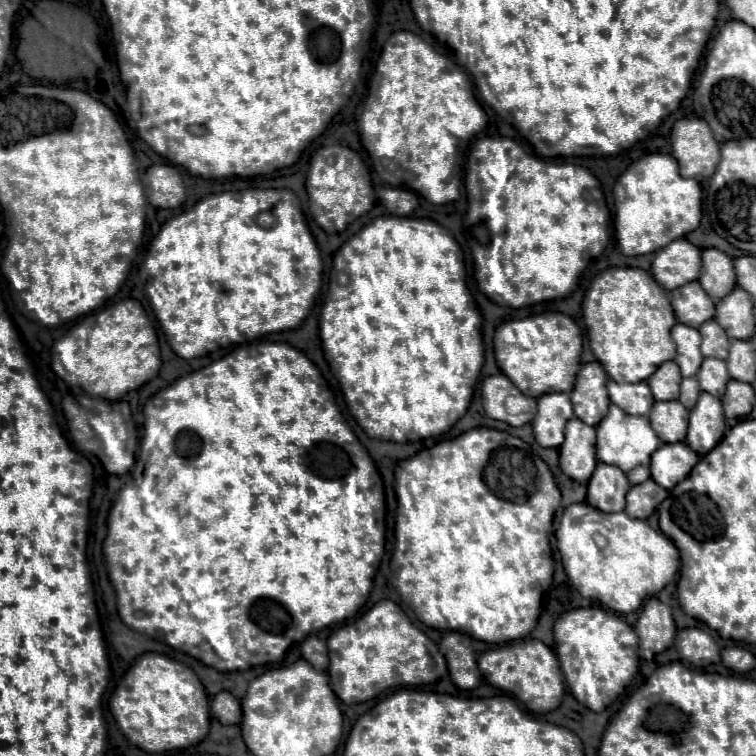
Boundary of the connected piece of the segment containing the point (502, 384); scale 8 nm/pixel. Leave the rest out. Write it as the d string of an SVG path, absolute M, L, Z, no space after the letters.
M495 374L483 380L481 386L481 398L483 398L483 408L487 412L489 418L507 422L511 426L523 426L527 422L533 420L533 412L525 412L525 414L517 414L511 416L505 410L505 398L511 394L521 394L517 390L517 386L513 382L509 382L509 378L505 378L505 374Z

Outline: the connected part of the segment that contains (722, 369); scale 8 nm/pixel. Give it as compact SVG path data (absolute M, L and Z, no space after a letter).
M705 358L701 364L701 370L697 372L697 380L699 380L699 388L703 392L709 392L715 398L721 398L725 394L727 382L729 382L729 372L727 372L725 360Z

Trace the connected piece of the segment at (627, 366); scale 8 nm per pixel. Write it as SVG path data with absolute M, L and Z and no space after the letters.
M607 268L595 276L583 300L583 318L589 334L589 344L595 358L603 364L605 372L617 384L643 382L647 380L661 362L673 360L675 342L671 340L671 328L675 324L675 314L665 290L653 280L653 276L641 268Z

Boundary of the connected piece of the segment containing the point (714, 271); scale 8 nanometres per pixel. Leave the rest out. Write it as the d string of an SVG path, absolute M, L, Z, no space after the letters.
M705 248L701 258L703 258L703 268L699 282L703 290L713 298L713 302L717 302L725 294L729 294L729 290L735 288L733 260L717 248Z

